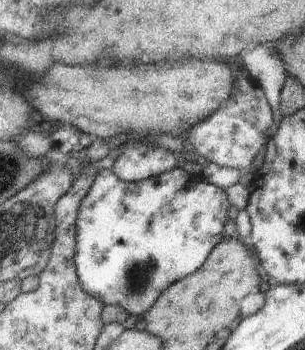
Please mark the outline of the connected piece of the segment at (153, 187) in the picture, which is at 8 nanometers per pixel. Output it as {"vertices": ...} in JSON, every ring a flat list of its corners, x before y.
{"vertices":[[176,166,166,173,161,173,156,177,144,179,139,182,124,182,111,169,100,170,88,195,82,199,80,209,78,209,78,217,76,219,76,248,74,265,76,273,80,280,82,289,96,297,102,299,104,305,120,306,128,315,136,315,142,317,154,302,161,296,162,292,170,287,175,281,188,277,194,270,200,269,200,265,206,261,206,257,212,253,212,250,222,241,222,229,228,220,228,207,230,207,229,199,225,190,206,182,204,177,199,174,191,174,186,172,182,166]]}

